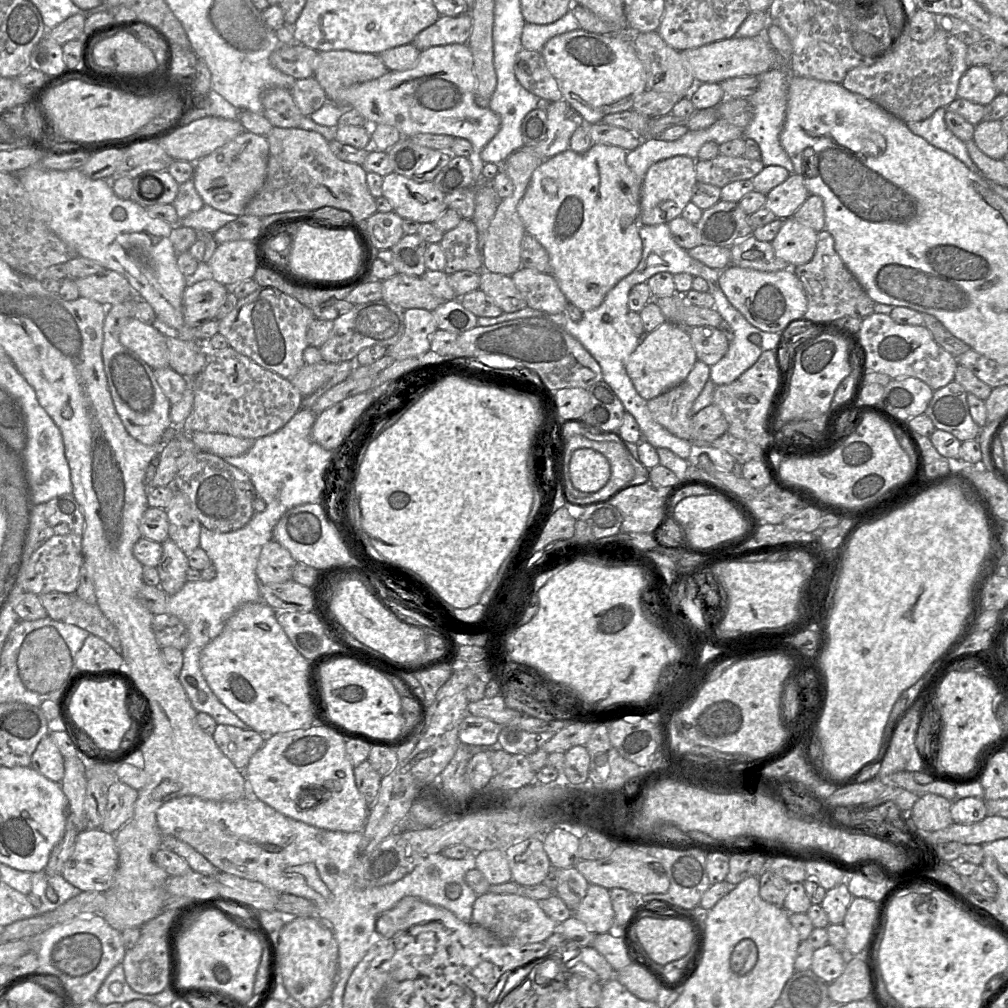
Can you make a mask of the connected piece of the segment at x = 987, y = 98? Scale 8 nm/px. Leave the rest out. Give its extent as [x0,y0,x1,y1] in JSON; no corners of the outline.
[957,65,997,105]

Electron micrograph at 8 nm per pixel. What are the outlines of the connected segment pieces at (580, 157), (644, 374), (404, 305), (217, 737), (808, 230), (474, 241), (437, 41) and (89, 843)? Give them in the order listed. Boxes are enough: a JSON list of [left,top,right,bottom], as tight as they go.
[[517,144,643,311],[625,321,696,401],[382,273,449,311],[212,724,264,771],[771,216,818,267],[439,219,484,274],[411,13,472,51],[62,827,118,892]]

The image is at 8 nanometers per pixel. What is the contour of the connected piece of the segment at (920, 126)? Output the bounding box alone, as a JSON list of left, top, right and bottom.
[906,107,979,172]

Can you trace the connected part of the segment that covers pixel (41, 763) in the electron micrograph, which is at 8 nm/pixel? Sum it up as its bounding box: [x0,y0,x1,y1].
[31,735,65,783]

